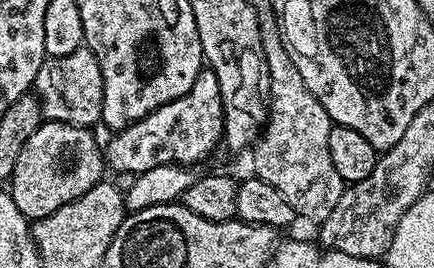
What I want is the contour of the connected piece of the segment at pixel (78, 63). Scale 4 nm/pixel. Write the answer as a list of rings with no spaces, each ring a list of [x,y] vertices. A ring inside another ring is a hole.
[[[81,45],[69,55],[46,57],[37,72],[33,85],[34,93],[41,104],[44,119],[63,121],[81,127],[98,125],[102,116],[103,76],[94,52]]]

